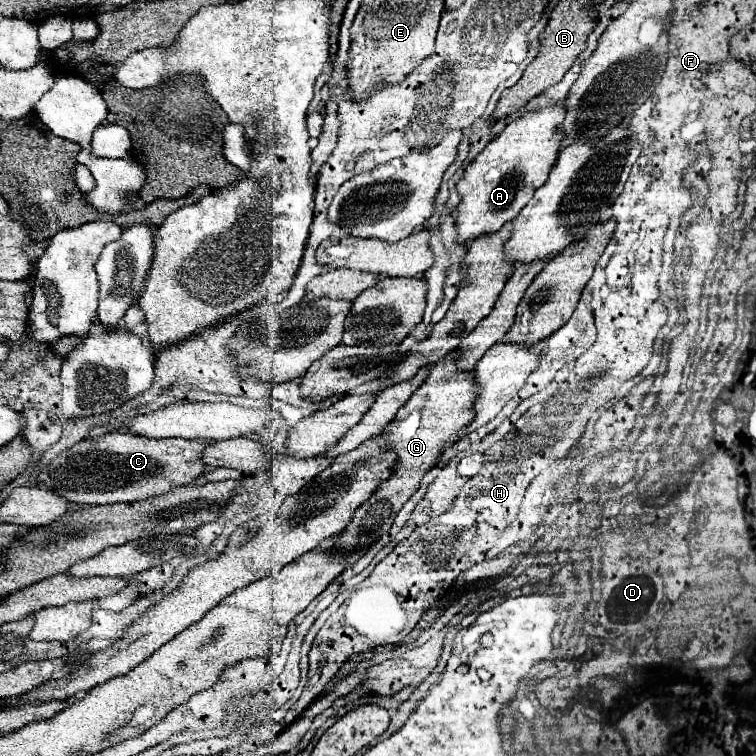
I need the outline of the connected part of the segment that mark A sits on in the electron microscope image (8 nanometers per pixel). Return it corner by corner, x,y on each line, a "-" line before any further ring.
550,105
550,107
540,107
538,111
526,111
524,117
520,117
514,123
508,123
500,135
496,135
484,151
466,165
462,179
456,183
456,191
462,197
458,207
454,209
454,219
456,219
456,235
458,235
458,245
466,245
470,239
476,239
484,233
496,233
502,225
510,223
520,209
532,199
534,191
544,185
552,165
556,163
556,153
562,143
562,137
556,133
556,127
564,119
564,107
562,105

